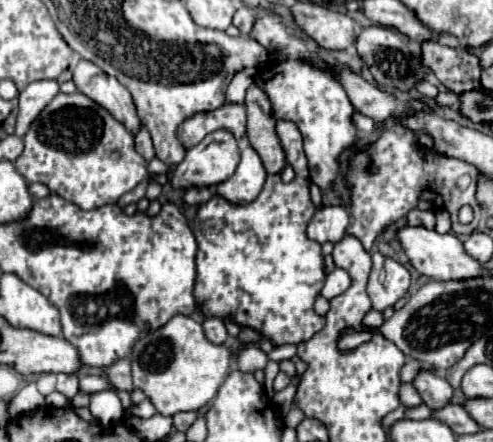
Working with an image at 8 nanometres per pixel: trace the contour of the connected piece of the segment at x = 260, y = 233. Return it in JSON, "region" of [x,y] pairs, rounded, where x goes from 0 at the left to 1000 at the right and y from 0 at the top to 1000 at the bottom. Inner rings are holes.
{"region":[[[562,271],[562,312],[570,317],[570,330],[574,330],[574,344],[578,344],[578,357],[582,367],[594,376],[598,385],[598,403],[594,412],[574,412],[566,394],[546,394],[542,398],[542,412],[529,430],[529,439],[521,443],[517,457],[509,462],[465,462],[460,452],[452,452],[448,443],[432,443],[424,457],[416,457],[404,480],[400,480],[400,493],[391,502],[391,529],[396,529],[396,543],[400,543],[400,633],[396,633],[396,674],[400,683],[408,688],[408,706],[412,715],[440,715],[440,719],[460,719],[460,715],[473,715],[473,724],[497,742],[513,742],[521,747],[525,756],[550,765],[550,774],[558,783],[566,778],[606,778],[615,769],[627,769],[639,751],[647,751],[659,733],[659,719],[655,715],[643,715],[635,706],[635,683],[659,638],[659,597],[655,597],[655,575],[651,575],[651,552],[643,552],[639,543],[627,543],[623,538],[623,525],[619,516],[627,511],[627,498],[635,493],[635,480],[639,480],[639,466],[631,462],[631,448],[627,448],[627,421],[631,421],[631,398],[627,398],[627,380],[623,380],[623,357],[619,357],[619,344],[615,344],[615,321],[611,321],[611,303],[602,294],[602,285],[594,276],[578,276],[578,271]]]}

